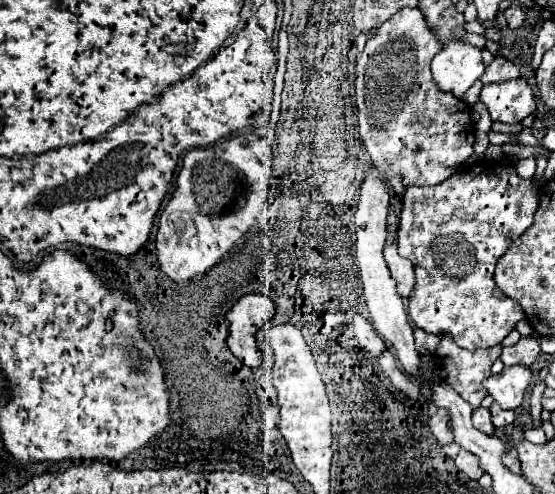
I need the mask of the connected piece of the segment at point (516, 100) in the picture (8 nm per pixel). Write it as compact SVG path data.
M524 78L484 86L480 102L486 104L492 120L500 120L504 124L518 124L536 112L534 92Z

